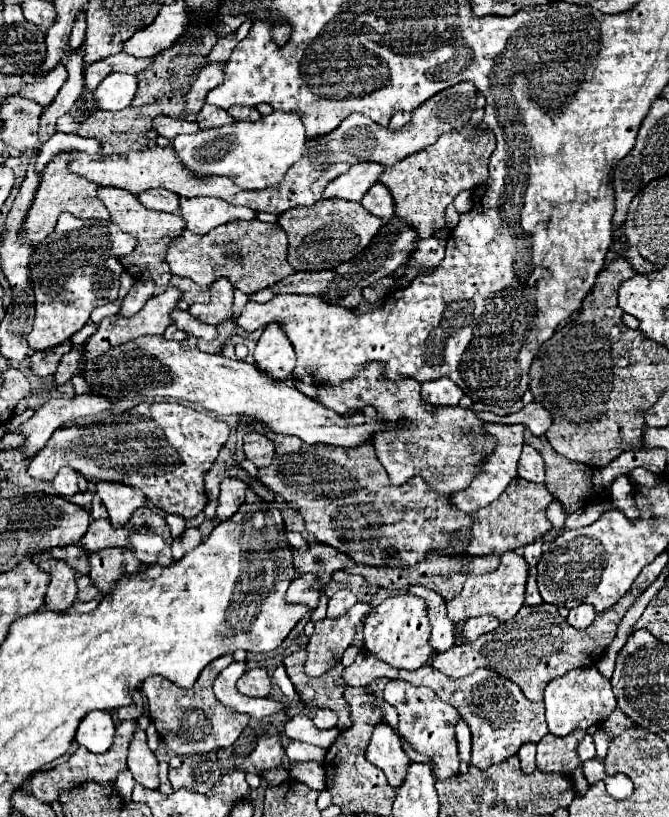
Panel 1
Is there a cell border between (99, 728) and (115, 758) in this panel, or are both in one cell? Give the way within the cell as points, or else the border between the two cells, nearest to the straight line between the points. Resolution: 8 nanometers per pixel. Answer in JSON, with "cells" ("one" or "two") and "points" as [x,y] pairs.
{"cells":"two","points":[[79,746],[85,747],[89,752],[94,753],[109,751],[114,742],[116,724]]}

